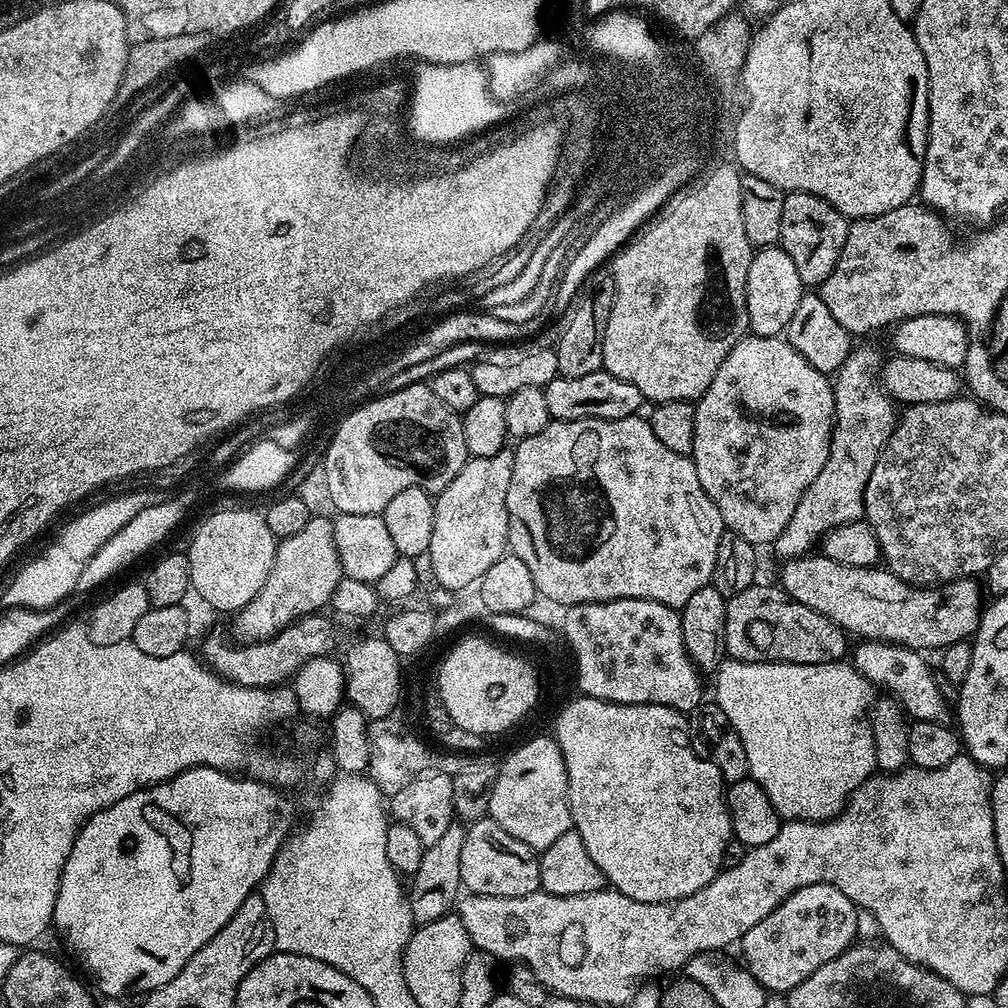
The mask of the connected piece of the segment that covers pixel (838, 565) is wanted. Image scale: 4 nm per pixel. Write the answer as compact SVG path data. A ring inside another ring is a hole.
M809 554L788 558L783 561L784 569L780 572L779 587L794 602L802 602L802 606L810 606L810 610L818 610L830 622L834 622L845 633L853 637L860 636L861 641L882 640L889 644L901 644L903 648L949 648L954 642L975 637L976 627L980 624L982 603L980 604L980 588L972 578L951 580L935 586L917 586L899 580L887 567L851 568L842 562L834 562L822 554Z

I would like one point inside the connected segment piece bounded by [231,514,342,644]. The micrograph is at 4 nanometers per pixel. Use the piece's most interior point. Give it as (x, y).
(306, 568)

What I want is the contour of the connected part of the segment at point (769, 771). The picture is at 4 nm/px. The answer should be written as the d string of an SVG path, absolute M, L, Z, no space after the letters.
M728 658L714 680L714 702L742 738L748 775L766 790L781 821L832 819L877 771L869 720L874 688L851 663L759 664Z

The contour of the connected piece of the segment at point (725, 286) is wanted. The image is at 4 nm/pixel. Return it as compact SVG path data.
M735 167L732 168L716 168L713 172L705 171L687 188L680 188L644 225L642 231L633 236L610 261L610 271L614 278L616 293L614 294L614 306L610 310L610 318L606 322L606 338L602 338L603 371L622 378L622 382L630 382L630 386L638 386L645 401L665 404L675 400L693 402L699 400L710 386L710 382L714 382L714 374L718 374L718 366L722 366L726 354L730 354L730 350L734 350L736 343L744 339L749 331L748 315L746 314L746 274L750 274L750 262L754 249L752 243L746 238L746 229L742 222L741 173Z

